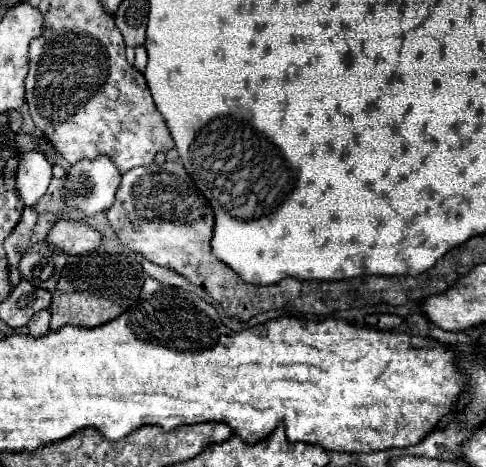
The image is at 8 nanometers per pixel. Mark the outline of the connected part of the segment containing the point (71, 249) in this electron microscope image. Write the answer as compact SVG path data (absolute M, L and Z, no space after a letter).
M62 218L46 234L44 244L56 246L58 250L64 250L68 256L88 254L100 246L100 234L86 222L72 222Z

